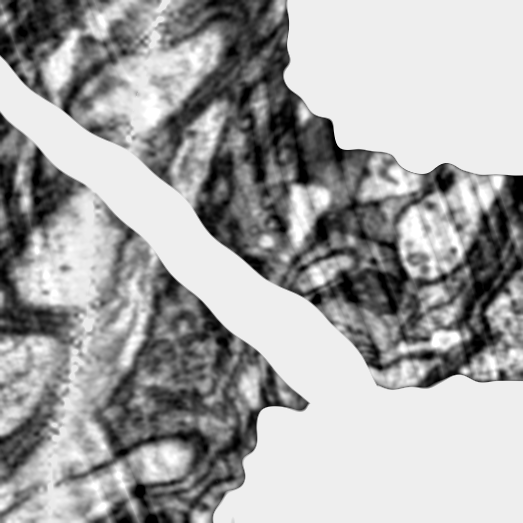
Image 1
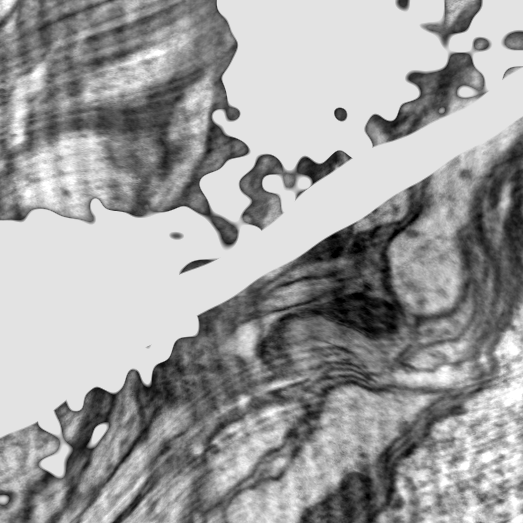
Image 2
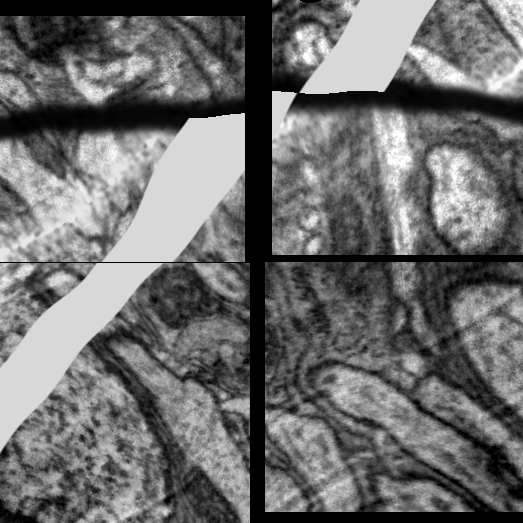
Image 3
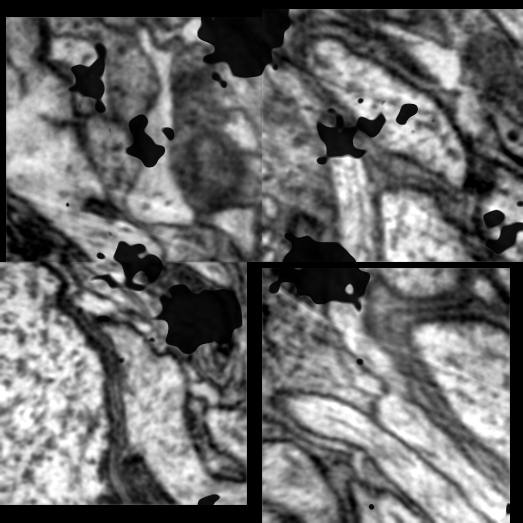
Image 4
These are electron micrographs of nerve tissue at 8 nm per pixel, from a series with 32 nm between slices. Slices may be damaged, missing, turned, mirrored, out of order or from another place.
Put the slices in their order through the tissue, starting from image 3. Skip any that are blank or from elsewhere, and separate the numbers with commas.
3, 4, 1, 2

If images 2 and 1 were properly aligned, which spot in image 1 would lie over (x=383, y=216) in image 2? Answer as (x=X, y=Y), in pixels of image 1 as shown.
(x=396, y=184)

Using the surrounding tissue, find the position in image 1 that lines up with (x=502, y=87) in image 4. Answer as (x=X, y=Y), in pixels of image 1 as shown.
(x=38, y=30)

